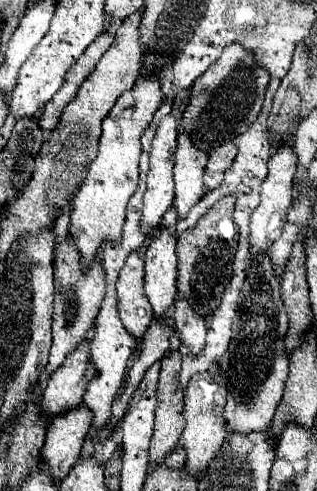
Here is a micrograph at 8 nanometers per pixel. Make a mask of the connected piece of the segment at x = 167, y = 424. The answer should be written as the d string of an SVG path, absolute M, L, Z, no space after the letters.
M168 351L162 357L162 371L158 381L158 407L156 407L156 427L150 441L150 467L170 453L182 435L184 427L184 387L180 383L182 355L180 351Z

